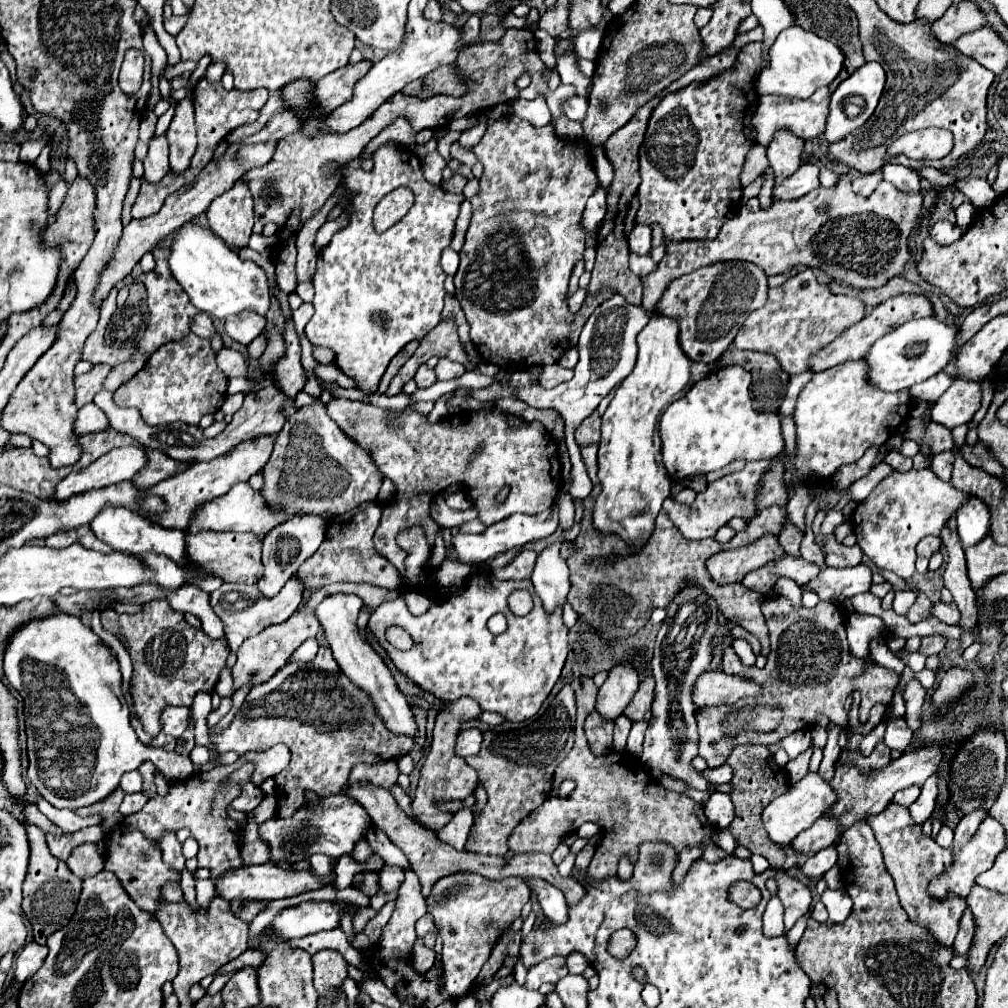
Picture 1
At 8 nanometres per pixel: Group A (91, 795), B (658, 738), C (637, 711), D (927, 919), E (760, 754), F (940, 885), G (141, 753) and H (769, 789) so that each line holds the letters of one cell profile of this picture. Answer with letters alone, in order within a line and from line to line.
A G
B
C
D
E H
F

